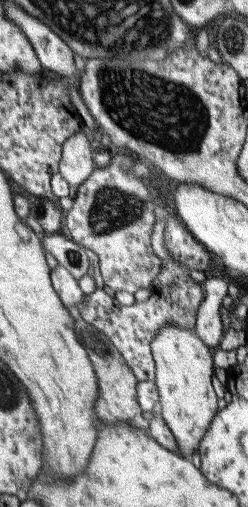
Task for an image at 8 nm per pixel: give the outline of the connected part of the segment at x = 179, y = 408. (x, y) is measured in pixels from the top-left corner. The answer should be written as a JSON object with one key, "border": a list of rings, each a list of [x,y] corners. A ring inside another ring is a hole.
{"border":[[[164,324],[150,344],[155,360],[155,380],[160,396],[160,414],[176,437],[181,456],[194,458],[202,437],[218,409],[218,397],[212,386],[215,375],[214,349],[195,332],[176,324]]]}

